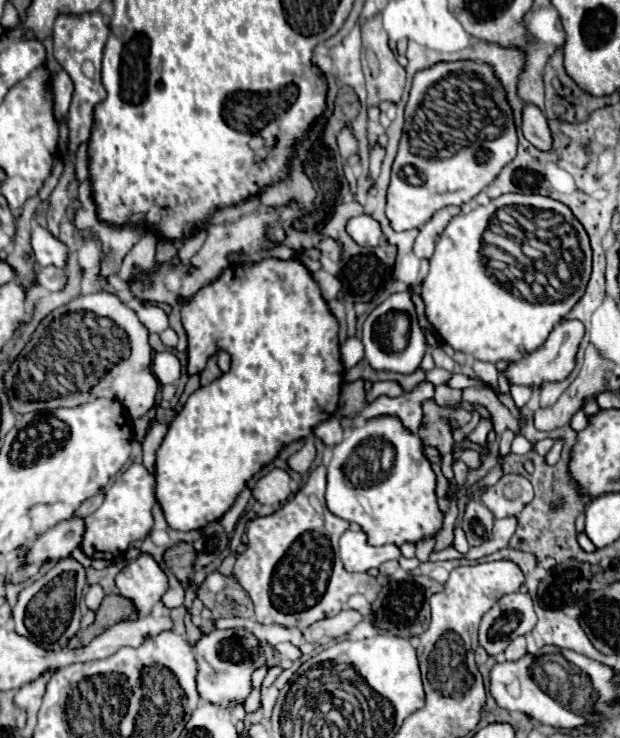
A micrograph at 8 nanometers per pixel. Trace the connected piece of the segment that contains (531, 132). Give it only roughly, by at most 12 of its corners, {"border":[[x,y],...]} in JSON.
{"border":[[524,108],[524,138],[538,150],[552,150],[546,116]]}

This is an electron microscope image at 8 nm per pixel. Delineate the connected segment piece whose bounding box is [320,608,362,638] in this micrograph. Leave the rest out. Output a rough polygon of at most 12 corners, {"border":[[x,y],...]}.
{"border":[[348,608],[320,626],[328,638],[340,638],[360,622],[360,612]]}

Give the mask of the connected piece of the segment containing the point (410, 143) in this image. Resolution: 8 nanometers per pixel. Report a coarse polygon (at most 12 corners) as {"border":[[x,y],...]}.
{"border":[[486,62],[416,72],[386,216],[462,206],[516,156]]}

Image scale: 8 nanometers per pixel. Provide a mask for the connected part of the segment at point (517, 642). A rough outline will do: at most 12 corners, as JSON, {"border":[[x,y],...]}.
{"border":[[518,636],[504,650],[506,660],[518,660],[526,654],[526,638]]}

